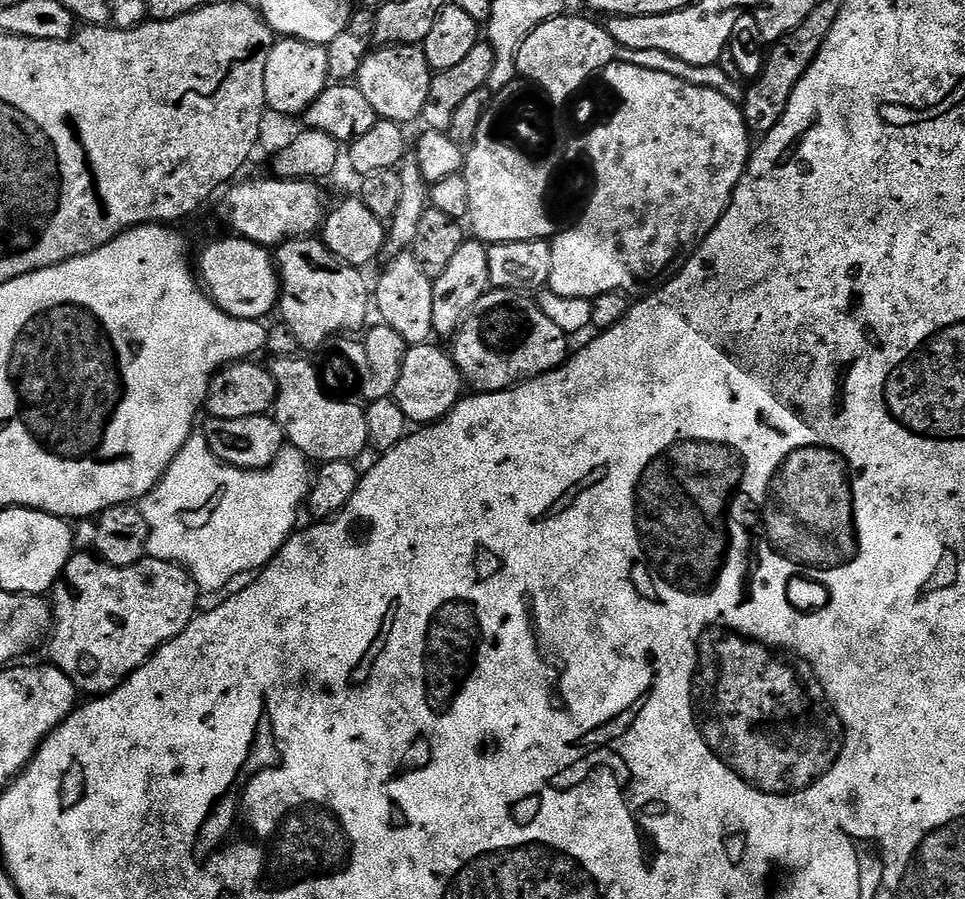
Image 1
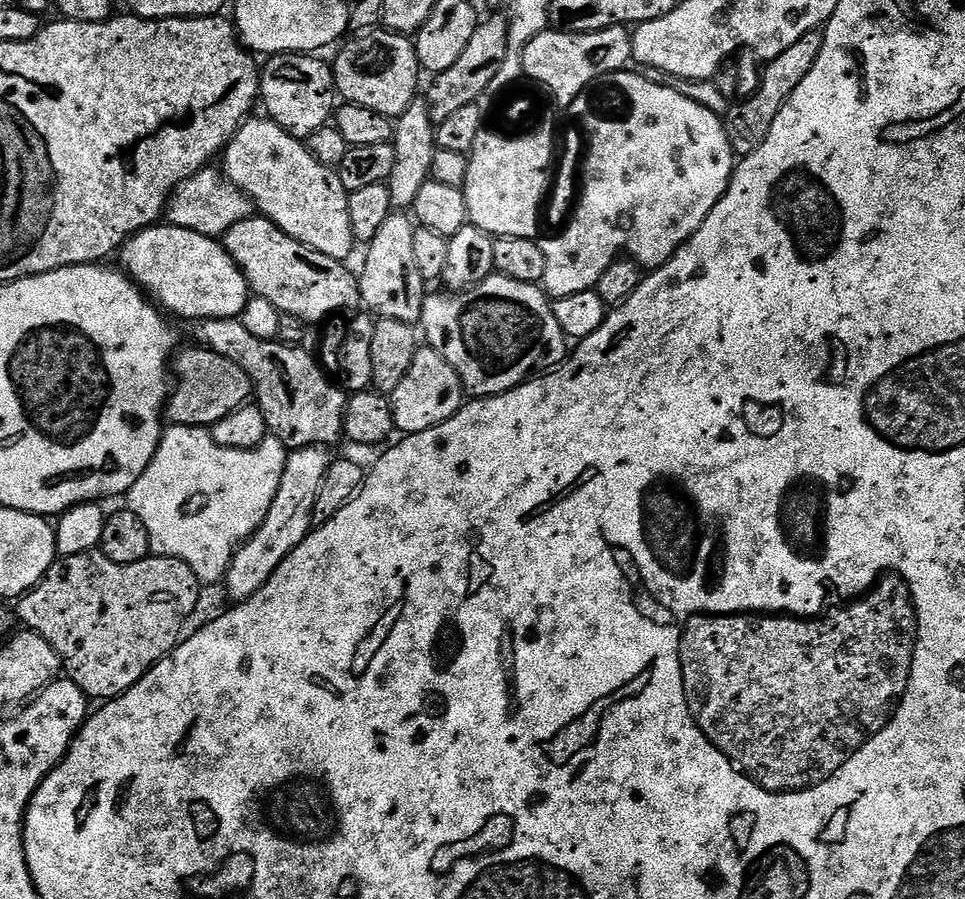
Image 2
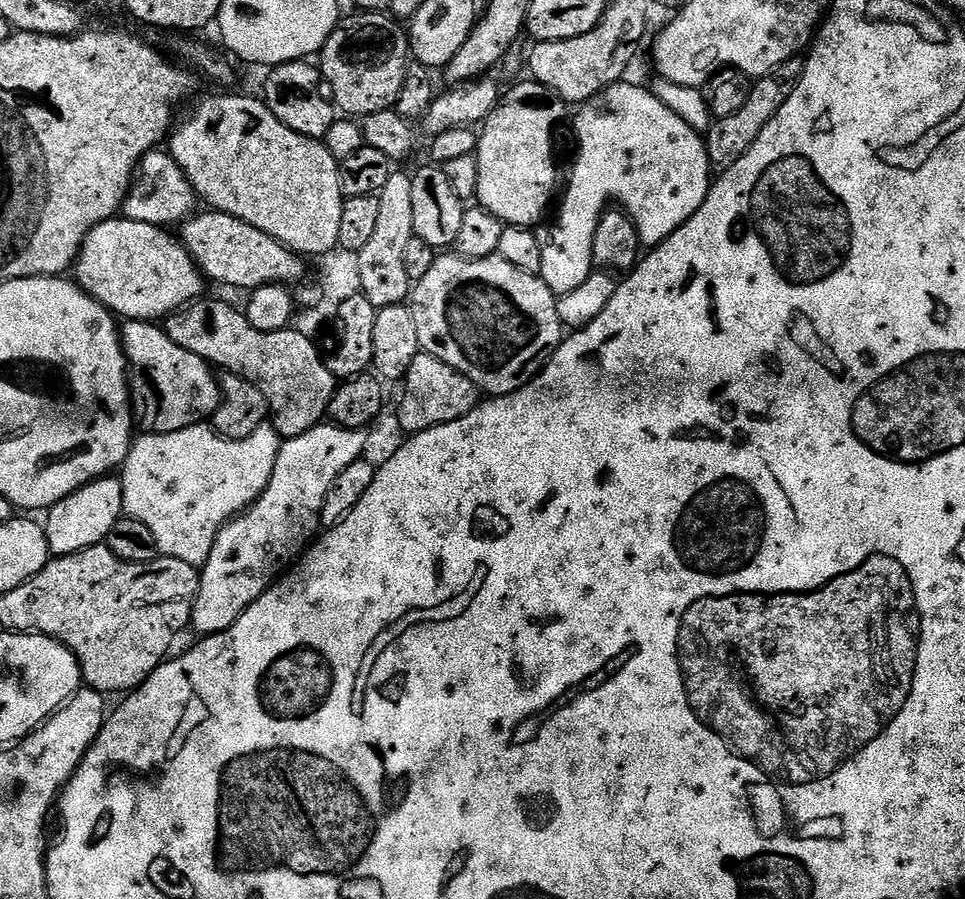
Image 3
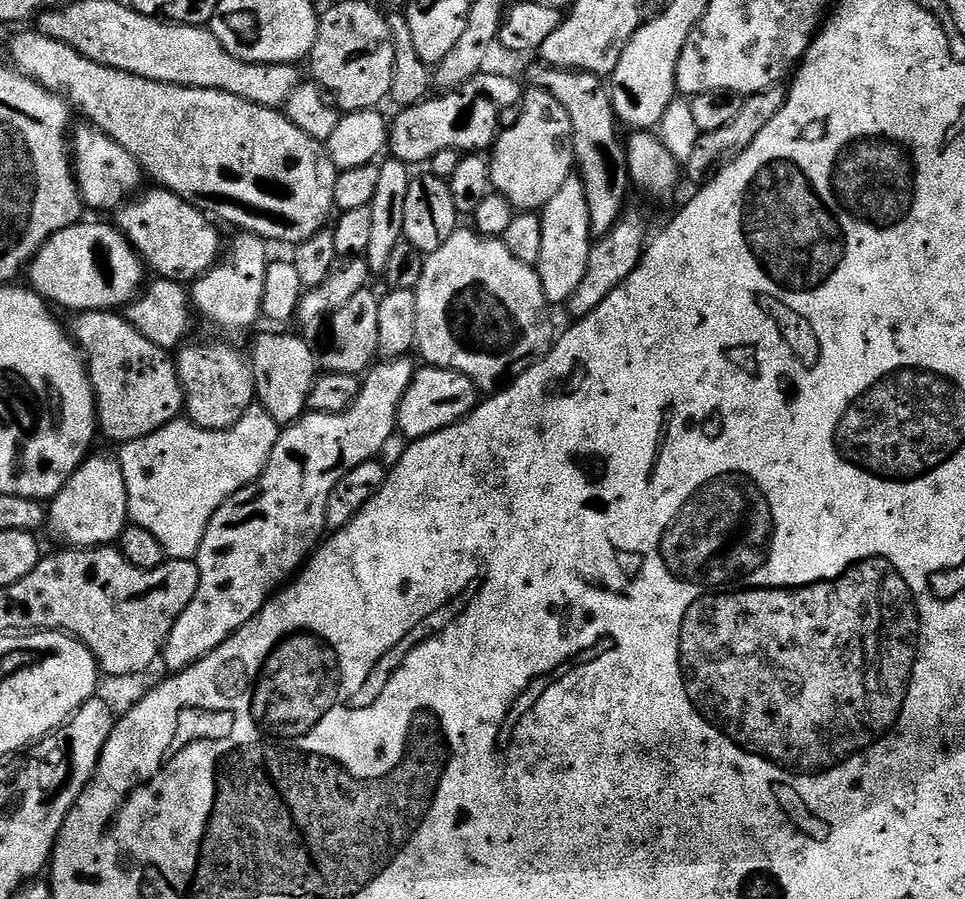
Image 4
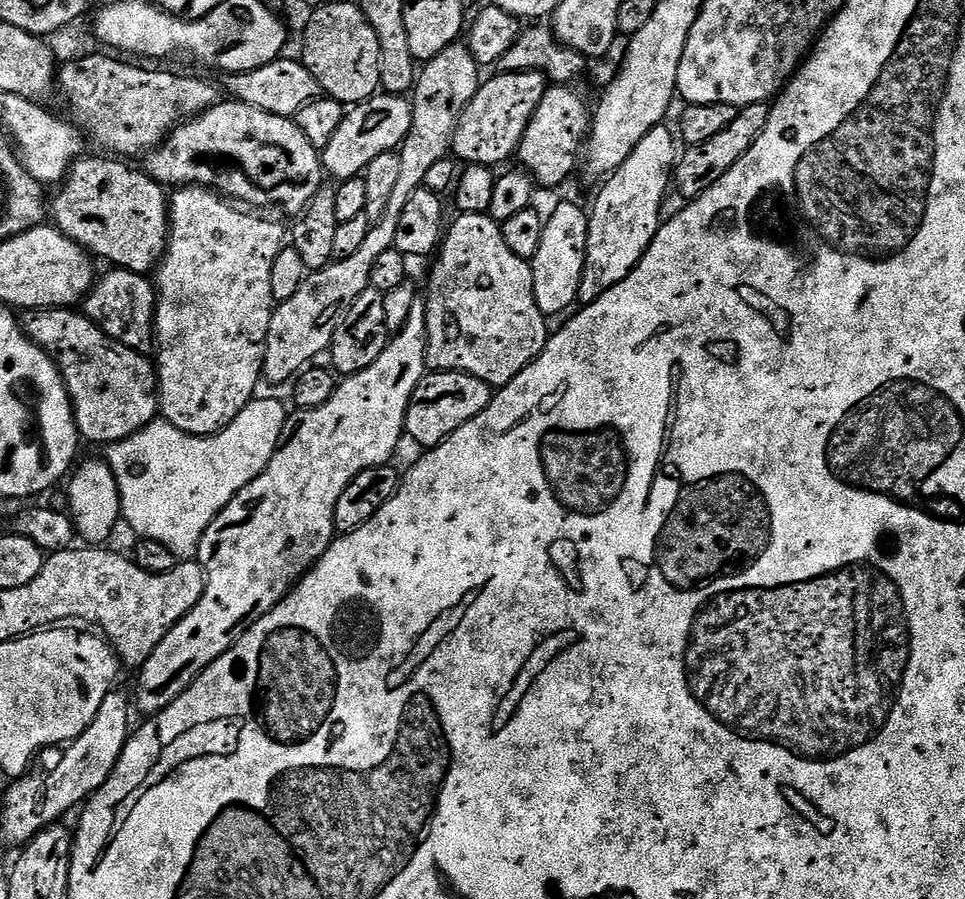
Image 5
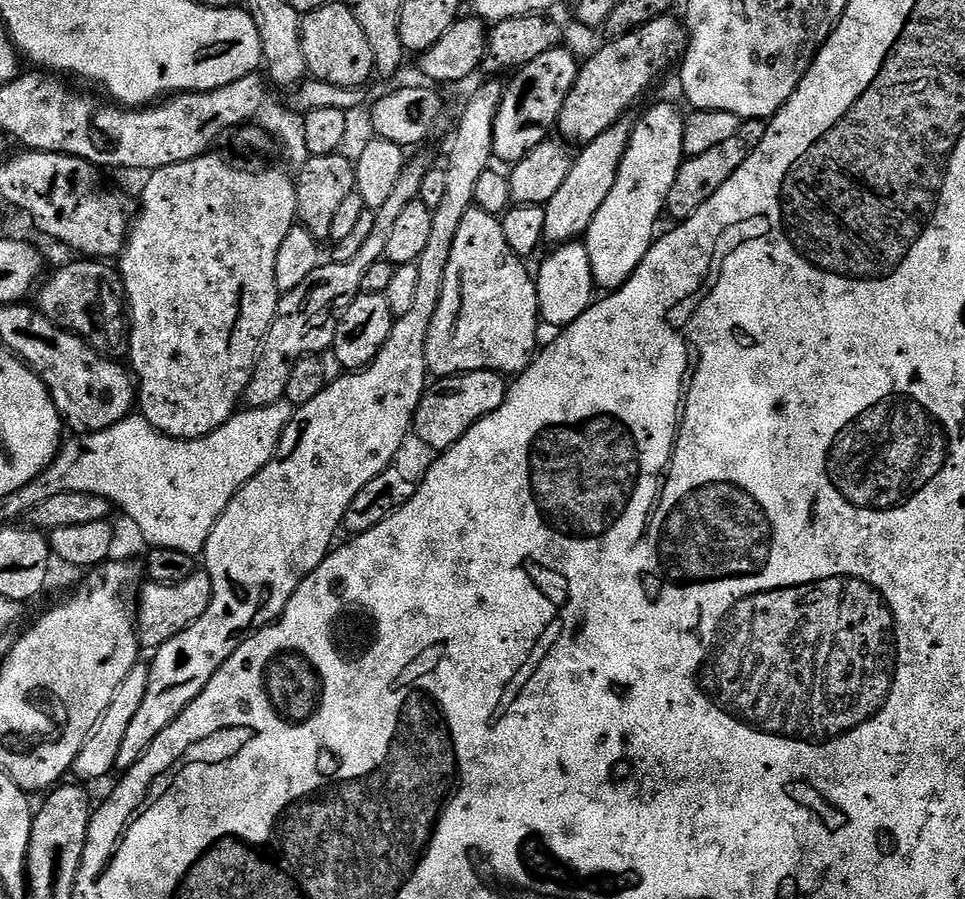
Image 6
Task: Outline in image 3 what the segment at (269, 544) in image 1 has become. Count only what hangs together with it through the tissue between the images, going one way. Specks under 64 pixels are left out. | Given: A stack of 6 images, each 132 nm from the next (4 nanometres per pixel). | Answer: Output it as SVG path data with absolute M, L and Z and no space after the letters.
M268 422L260 424L250 438L241 440L226 440L204 424L174 430L174 434L150 432L137 435L118 476L124 499L123 515L142 522L150 529L154 542L158 542L160 556L178 558L178 562L186 562L199 570L204 567L206 558L210 558L214 538L218 538L224 525L249 508L260 497L262 490L266 490L274 474L281 443L282 437Z

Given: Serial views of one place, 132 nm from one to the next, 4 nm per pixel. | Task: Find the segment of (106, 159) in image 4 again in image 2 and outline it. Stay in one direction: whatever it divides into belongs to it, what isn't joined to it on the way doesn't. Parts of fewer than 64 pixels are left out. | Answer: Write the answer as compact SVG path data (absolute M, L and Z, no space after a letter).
M215 167L203 168L190 178L186 178L172 192L166 209L167 223L194 230L203 236L222 238L238 222L242 222L250 215L253 215L254 205L242 189L236 188Z

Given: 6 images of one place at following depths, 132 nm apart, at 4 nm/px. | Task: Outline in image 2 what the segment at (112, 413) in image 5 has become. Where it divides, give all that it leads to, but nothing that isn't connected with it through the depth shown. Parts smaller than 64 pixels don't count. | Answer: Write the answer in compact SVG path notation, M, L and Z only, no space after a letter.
M195 347L184 348L181 352L179 349L171 361L170 376L174 383L166 401L166 420L169 425L211 429L213 424L222 422L226 414L234 414L234 410L244 407L253 399L254 385L250 374L246 374L238 362L222 358L222 354L211 348Z

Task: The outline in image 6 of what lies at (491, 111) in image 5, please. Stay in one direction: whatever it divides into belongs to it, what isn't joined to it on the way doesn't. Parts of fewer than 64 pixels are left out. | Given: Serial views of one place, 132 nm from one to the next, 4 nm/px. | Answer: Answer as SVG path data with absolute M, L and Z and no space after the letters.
M561 46L554 50L546 50L546 54L538 54L538 58L534 58L534 62L525 64L511 77L512 81L507 81L502 106L498 106L498 114L494 118L492 155L499 163L501 160L505 166L511 166L522 158L526 158L526 154L530 154L530 150L534 150L534 146L538 146L543 140L549 139L559 125L562 106L566 102L566 94L570 94L580 73L578 59L576 60L574 53L567 52L566 48Z

